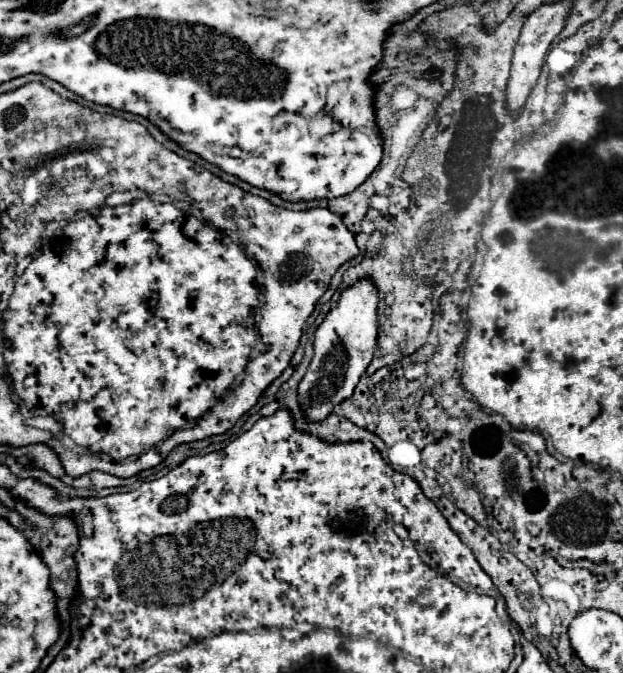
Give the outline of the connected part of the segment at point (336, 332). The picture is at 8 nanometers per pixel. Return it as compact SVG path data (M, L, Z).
M369 280L343 290L337 306L327 314L315 332L315 356L299 382L299 406L307 422L325 420L337 404L349 398L373 360L377 340L377 292Z

